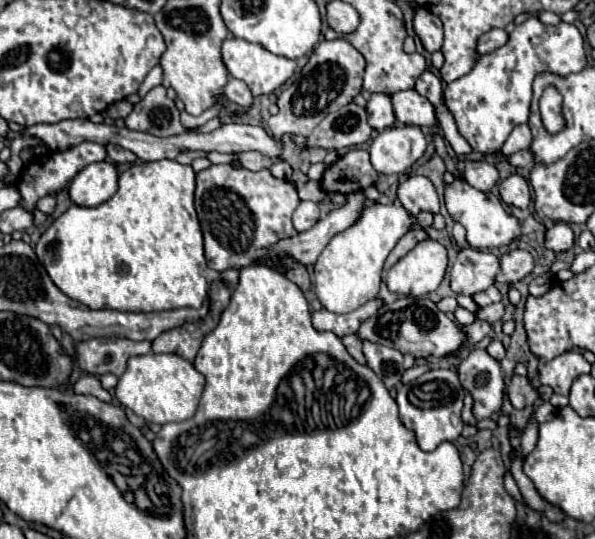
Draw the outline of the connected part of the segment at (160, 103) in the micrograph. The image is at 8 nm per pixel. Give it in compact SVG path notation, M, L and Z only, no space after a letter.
M163 85L151 89L143 101L133 107L125 125L133 131L151 133L155 137L171 137L185 131L179 121L179 109L165 95Z

